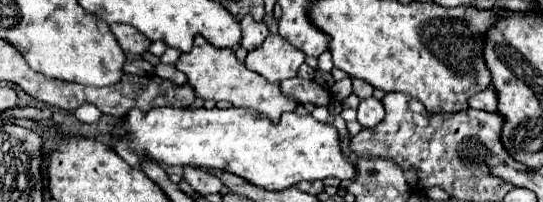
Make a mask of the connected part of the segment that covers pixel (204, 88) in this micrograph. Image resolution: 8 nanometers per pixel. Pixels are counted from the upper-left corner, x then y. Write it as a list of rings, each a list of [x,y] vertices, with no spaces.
[[[202,35],[194,39],[194,47],[190,53],[180,55],[180,59],[176,61],[176,69],[188,77],[188,83],[192,85],[196,97],[230,101],[234,107],[250,107],[258,113],[268,115],[274,123],[278,123],[284,111],[294,111],[298,107],[298,103],[290,101],[288,95],[282,95],[276,83],[268,83],[266,79],[262,79],[262,75],[246,69],[244,63],[234,57],[234,51],[214,49],[210,43],[206,43],[206,39],[202,39]]]

